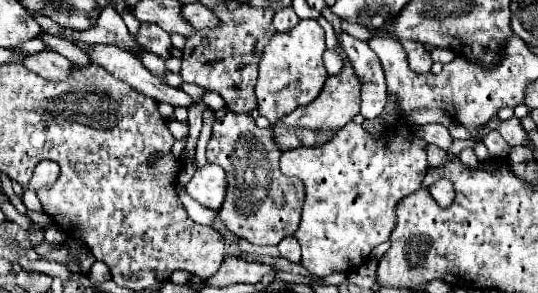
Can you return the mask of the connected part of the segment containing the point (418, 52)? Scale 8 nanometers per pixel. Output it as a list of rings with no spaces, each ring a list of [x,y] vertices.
[[[400,41],[408,53],[408,61],[410,61],[410,67],[418,73],[428,73],[430,71],[430,65],[432,65],[432,59],[430,59],[430,53],[420,45],[420,43],[412,43],[412,41]]]

